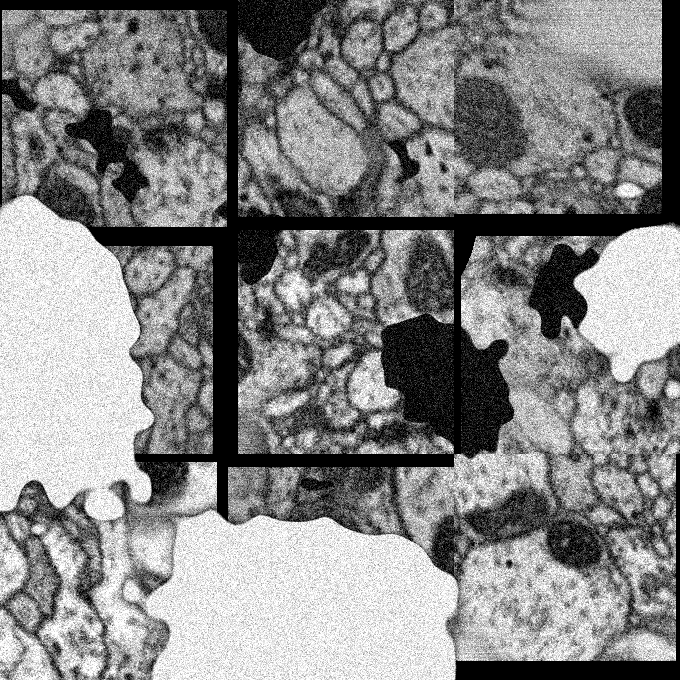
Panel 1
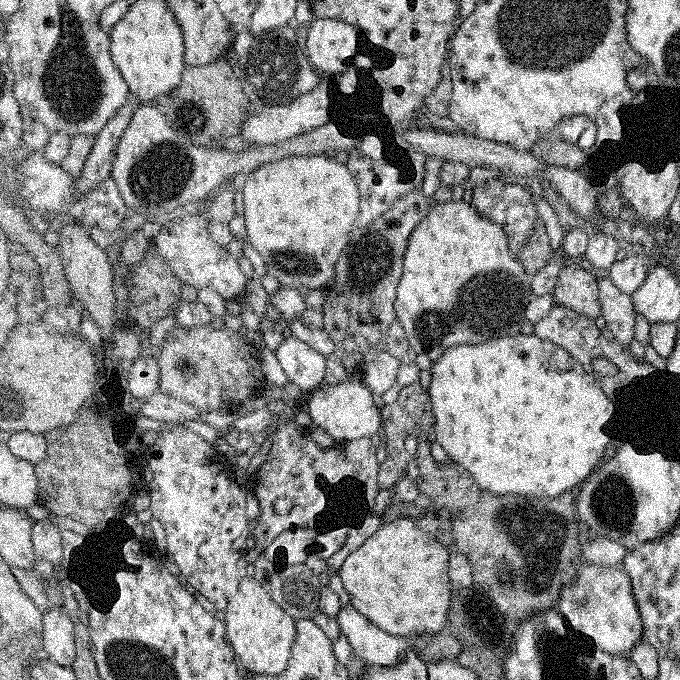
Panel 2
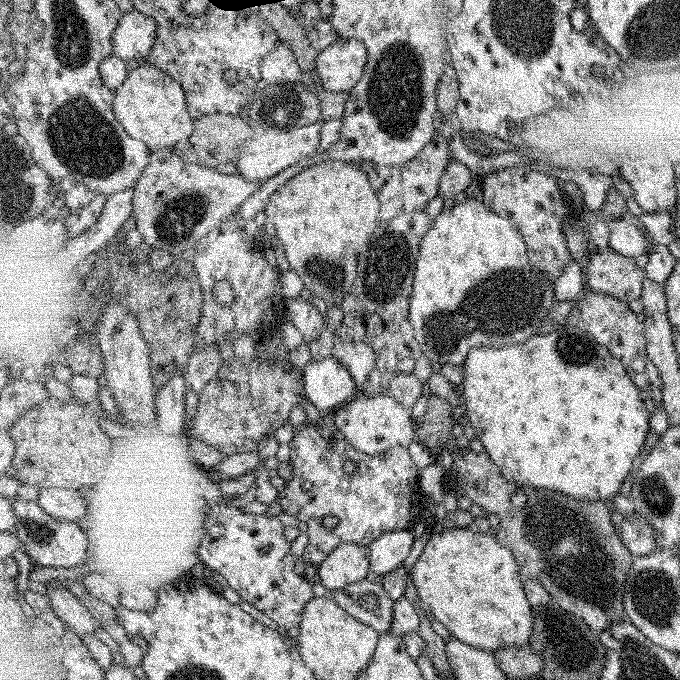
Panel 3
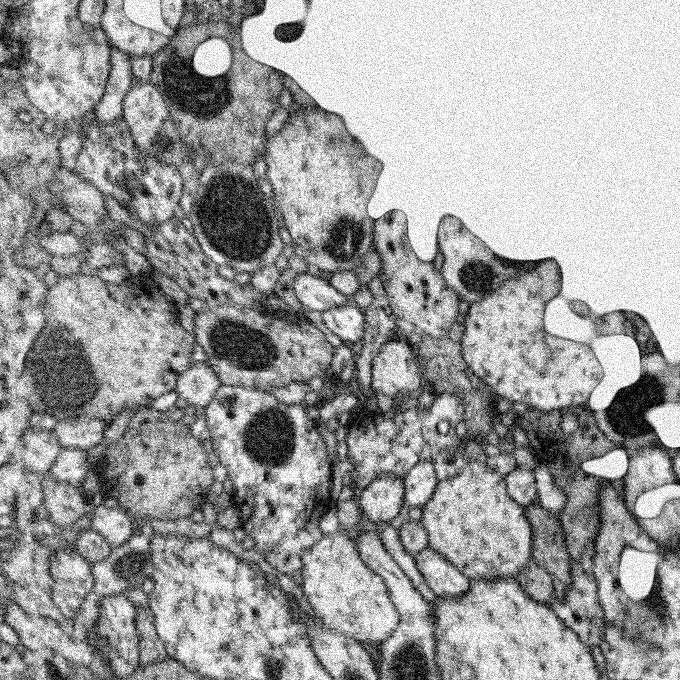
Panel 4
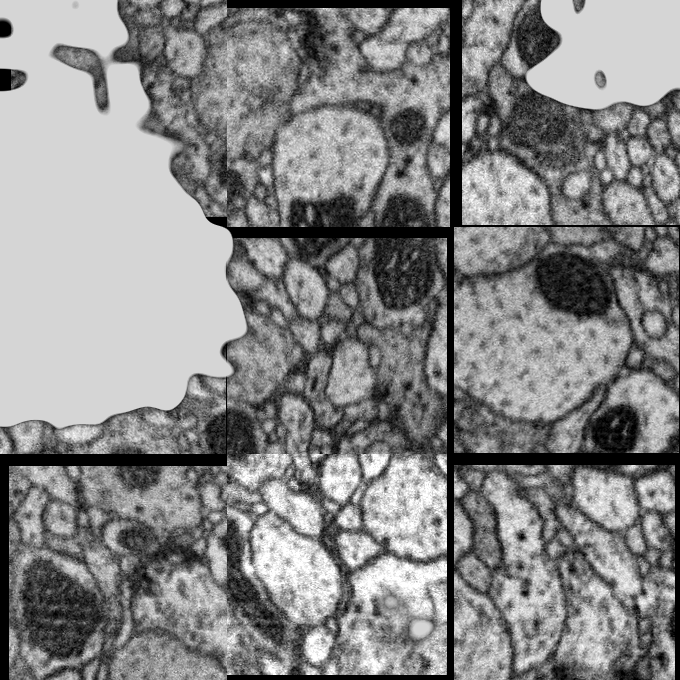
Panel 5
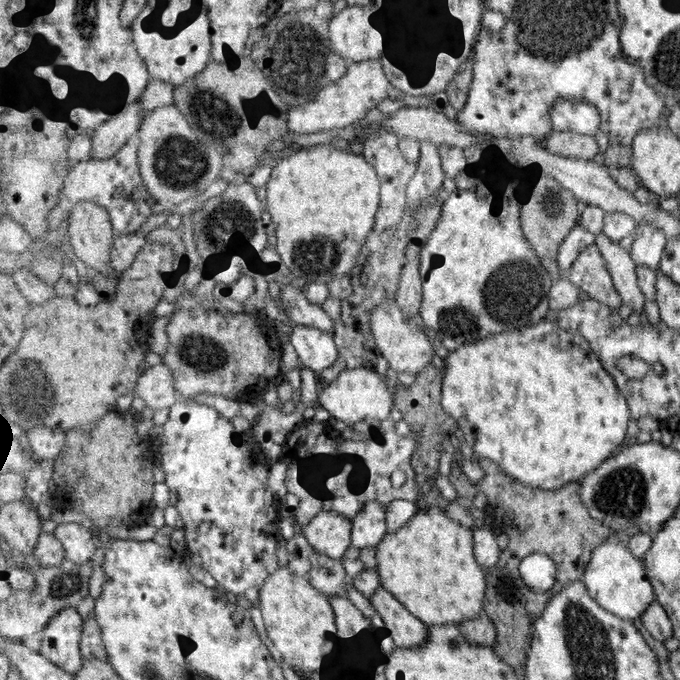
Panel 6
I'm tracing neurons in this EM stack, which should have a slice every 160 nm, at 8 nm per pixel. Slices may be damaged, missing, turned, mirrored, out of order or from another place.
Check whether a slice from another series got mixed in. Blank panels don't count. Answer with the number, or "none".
none

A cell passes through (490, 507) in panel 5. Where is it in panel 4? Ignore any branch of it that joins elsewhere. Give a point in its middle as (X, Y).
(552, 550)

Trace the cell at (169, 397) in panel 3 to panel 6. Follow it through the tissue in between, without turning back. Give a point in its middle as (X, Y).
(157, 388)

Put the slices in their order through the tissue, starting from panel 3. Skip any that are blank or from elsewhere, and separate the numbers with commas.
3, 2, 6, 4, 1, 5

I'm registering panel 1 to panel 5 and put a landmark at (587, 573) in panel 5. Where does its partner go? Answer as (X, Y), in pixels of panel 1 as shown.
(135, 611)

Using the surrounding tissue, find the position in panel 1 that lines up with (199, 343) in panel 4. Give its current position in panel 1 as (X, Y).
(621, 118)

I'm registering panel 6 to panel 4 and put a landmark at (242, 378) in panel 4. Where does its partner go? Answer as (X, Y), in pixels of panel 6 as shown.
(191, 389)

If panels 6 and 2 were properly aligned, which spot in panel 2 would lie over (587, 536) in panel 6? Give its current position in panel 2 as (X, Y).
(564, 541)

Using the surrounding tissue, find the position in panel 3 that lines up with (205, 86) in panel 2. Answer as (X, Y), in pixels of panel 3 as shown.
(218, 128)

